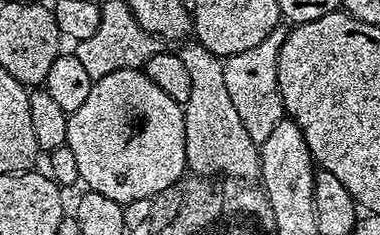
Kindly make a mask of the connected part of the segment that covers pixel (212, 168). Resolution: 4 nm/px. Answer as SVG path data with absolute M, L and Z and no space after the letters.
M196 41L182 42L179 54L183 65L187 65L187 73L191 73L193 84L205 83L205 99L194 97L188 99L183 105L188 170L194 176L256 180L261 170L259 145L255 141L251 141L251 136L247 134L243 121L239 121L239 112L235 110L231 96L227 93L227 84L223 78L225 59L211 53L203 44Z

